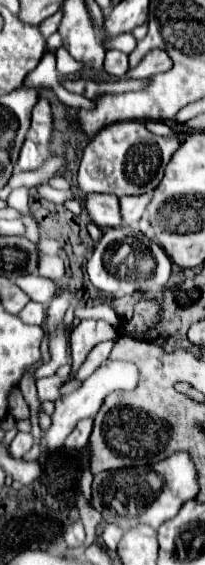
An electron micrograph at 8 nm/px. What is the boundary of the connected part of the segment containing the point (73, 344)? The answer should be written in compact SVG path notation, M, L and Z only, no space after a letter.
M85 319L81 321L69 335L69 347L71 347L71 359L73 359L73 371L79 369L87 353L101 341L113 341L119 337L119 329L115 329L111 323L101 319Z

